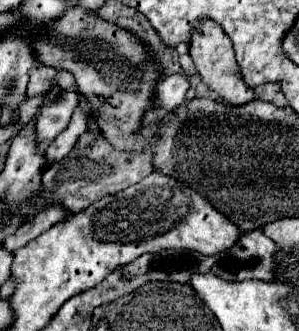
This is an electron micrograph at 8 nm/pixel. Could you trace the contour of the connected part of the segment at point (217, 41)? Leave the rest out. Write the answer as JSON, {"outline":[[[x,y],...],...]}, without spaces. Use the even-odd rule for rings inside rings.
{"outline":[[[203,23],[191,37],[189,43],[189,55],[201,75],[201,79],[207,83],[207,87],[211,91],[215,91],[225,103],[229,105],[243,105],[243,103],[251,103],[255,101],[255,93],[251,87],[247,87],[241,79],[241,69],[235,61],[235,53],[231,47],[231,41],[225,37],[225,33],[221,31],[221,27],[217,27],[217,23]]]}

